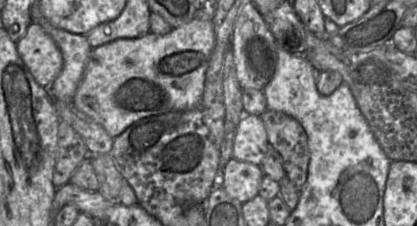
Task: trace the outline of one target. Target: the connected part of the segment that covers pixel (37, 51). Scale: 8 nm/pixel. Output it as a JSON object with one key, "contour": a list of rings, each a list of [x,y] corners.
{"contour":[[[32,22],[16,47],[36,82],[49,88],[63,68],[63,56],[53,38]]]}

